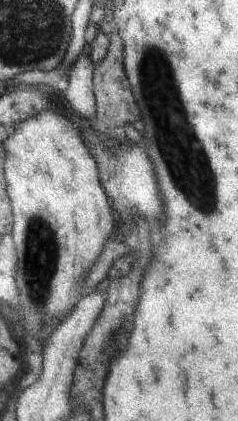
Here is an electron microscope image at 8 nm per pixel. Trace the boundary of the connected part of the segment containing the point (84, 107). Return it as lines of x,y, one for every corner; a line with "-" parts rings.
82,53
80,59
72,65
69,86
63,91
67,107
73,109
84,119
94,119
97,114
97,101
94,93
95,63
88,53

